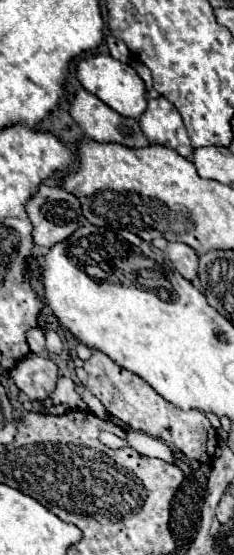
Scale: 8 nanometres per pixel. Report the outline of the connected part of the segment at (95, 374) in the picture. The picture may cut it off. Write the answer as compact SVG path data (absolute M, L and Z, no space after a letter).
M94 351L92 357L84 361L84 369L90 375L90 391L102 401L112 417L136 431L144 431L150 437L158 437L168 445L178 447L190 459L196 459L200 463L208 463L212 459L218 447L216 429L210 425L208 417L202 411L182 411L174 407L164 397L160 397L142 377L122 369L102 351Z

